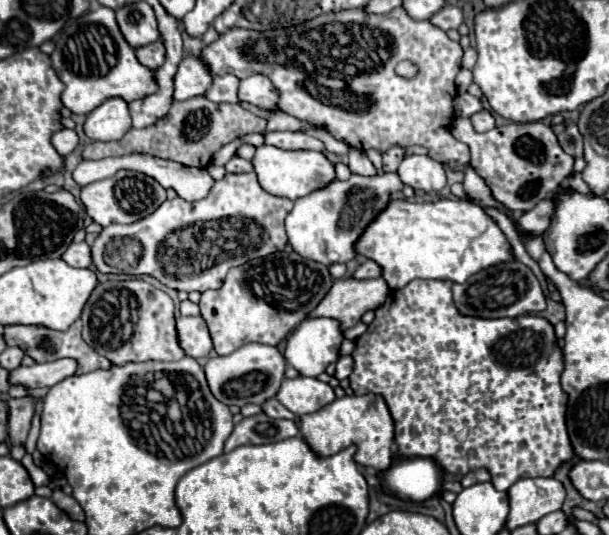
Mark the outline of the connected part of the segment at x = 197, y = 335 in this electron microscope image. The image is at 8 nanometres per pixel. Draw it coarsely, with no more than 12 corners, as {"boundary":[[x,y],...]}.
{"boundary":[[178,316],[180,346],[188,356],[212,352],[202,316]]}

